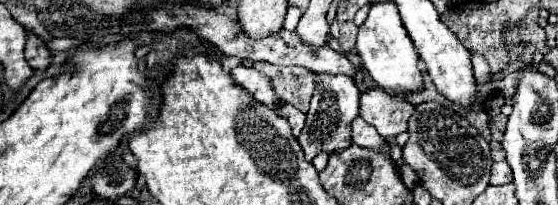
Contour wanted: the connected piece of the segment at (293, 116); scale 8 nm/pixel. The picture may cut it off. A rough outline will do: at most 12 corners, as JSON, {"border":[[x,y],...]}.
{"border":[[284,103],[278,115],[290,121],[294,135],[302,133],[306,115]]}

